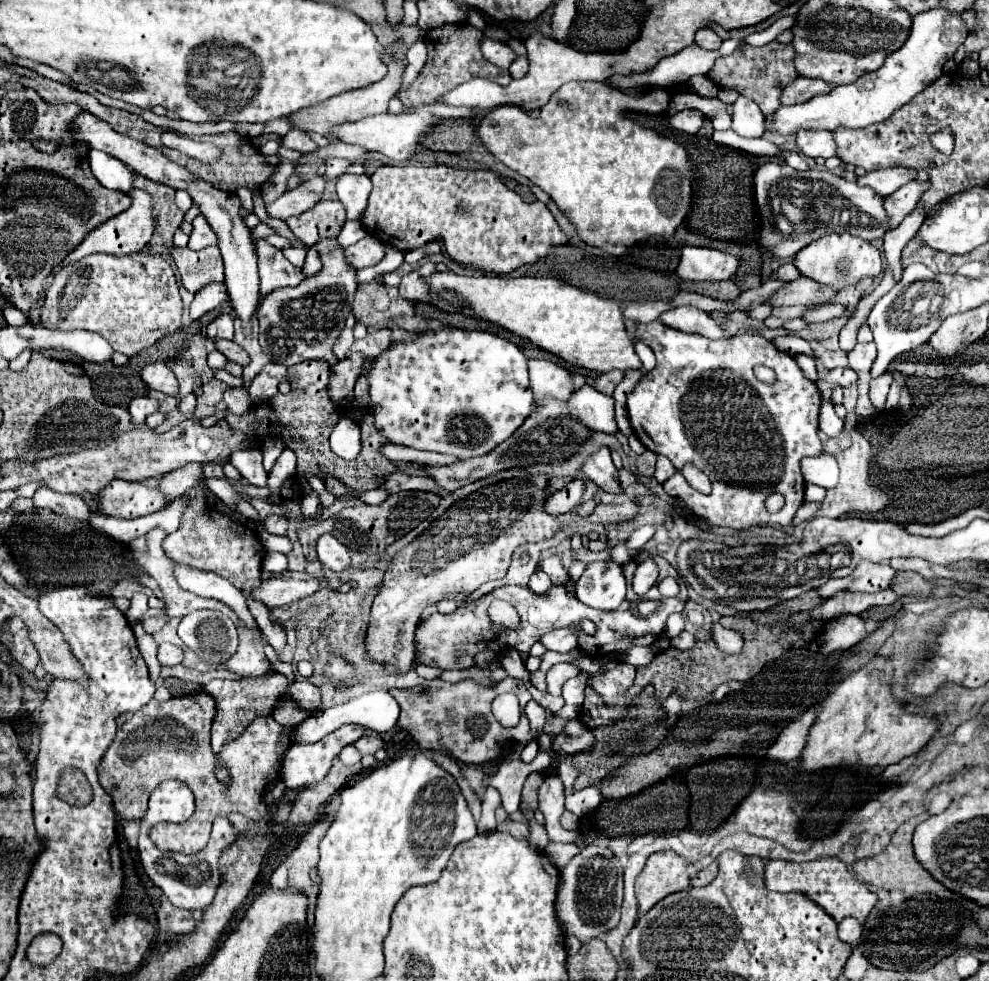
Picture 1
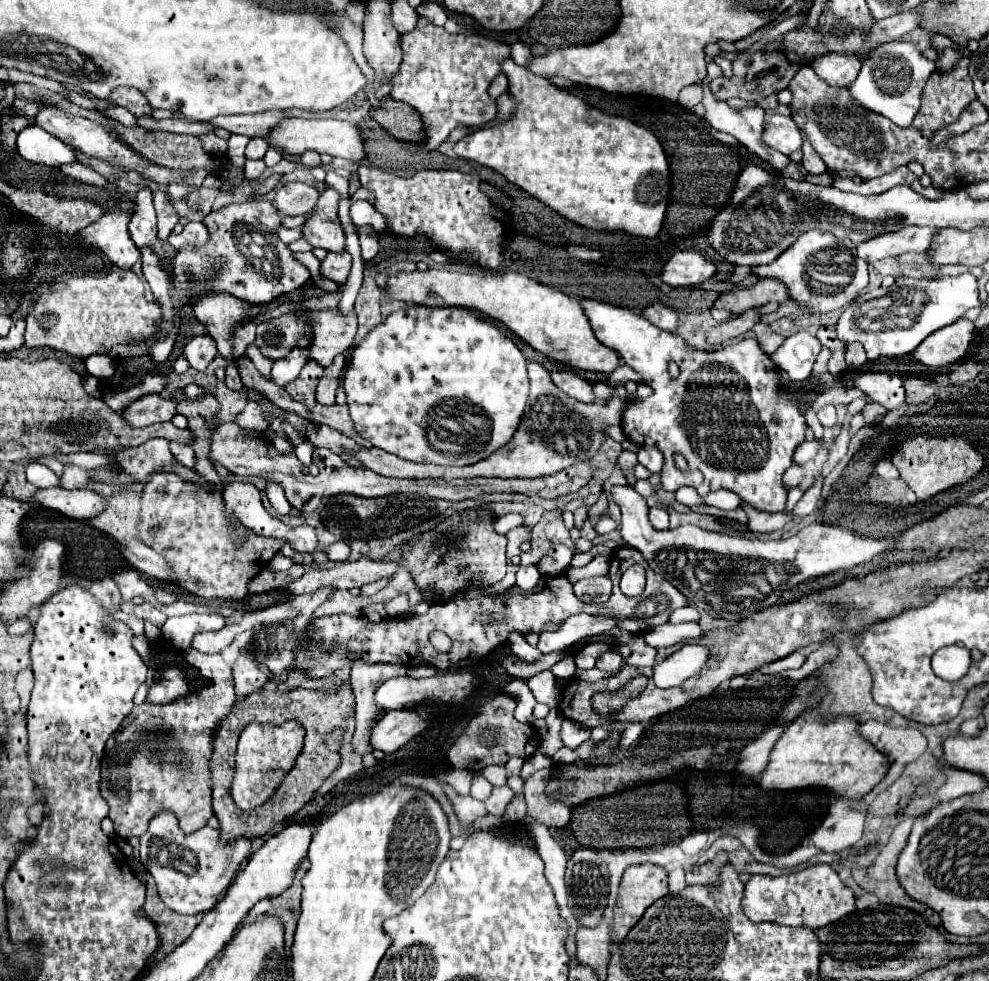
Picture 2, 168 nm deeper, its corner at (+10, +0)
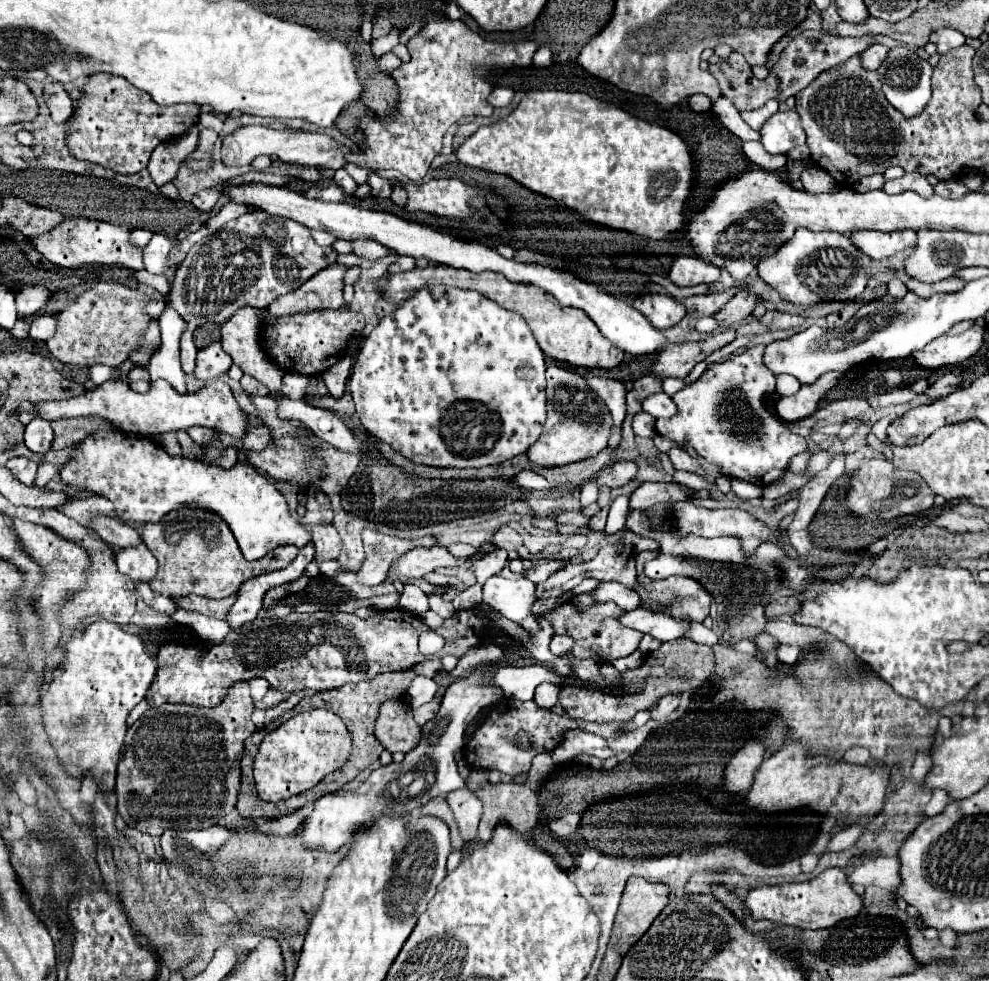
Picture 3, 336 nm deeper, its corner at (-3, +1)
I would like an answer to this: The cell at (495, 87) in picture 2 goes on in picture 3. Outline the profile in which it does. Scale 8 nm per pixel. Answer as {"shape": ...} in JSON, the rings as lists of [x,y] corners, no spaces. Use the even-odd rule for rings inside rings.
{"shape":[[[495,88],[495,90],[489,94],[489,102],[491,102],[491,106],[495,106],[495,108],[507,106],[507,104],[511,102],[511,98],[513,98],[513,90],[511,90],[511,88]]]}

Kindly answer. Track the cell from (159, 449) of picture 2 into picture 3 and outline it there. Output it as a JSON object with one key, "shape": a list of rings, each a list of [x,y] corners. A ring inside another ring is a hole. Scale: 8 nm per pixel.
{"shape":[[[117,428],[97,430],[97,434],[91,434],[73,448],[59,476],[67,486],[109,498],[123,522],[157,524],[179,506],[215,512],[227,522],[247,560],[259,560],[283,544],[303,548],[311,540],[311,532],[289,512],[285,496],[253,466],[237,462],[225,470],[203,460],[169,456],[151,436],[141,438],[139,434],[125,434]]]}

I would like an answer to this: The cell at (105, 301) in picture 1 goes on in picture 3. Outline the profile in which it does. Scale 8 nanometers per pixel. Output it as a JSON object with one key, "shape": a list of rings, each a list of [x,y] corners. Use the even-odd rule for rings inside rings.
{"shape":[[[99,282],[89,292],[81,294],[73,304],[69,304],[59,318],[57,332],[47,340],[49,352],[65,364],[75,364],[89,368],[93,364],[119,366],[125,362],[135,348],[141,344],[151,318],[145,314],[145,306],[151,302],[147,288],[131,290],[123,284]]]}

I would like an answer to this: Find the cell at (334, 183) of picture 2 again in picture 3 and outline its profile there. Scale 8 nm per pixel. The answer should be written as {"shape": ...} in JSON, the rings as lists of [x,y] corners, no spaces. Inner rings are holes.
{"shape":[[[353,164],[345,166],[345,170],[347,170],[359,184],[367,183],[369,174],[371,174],[371,170],[367,170],[367,168],[359,168],[359,166],[353,166]]]}

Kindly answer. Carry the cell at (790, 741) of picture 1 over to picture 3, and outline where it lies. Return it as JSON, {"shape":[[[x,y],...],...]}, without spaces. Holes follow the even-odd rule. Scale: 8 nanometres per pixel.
{"shape":[[[747,742],[727,764],[723,772],[725,790],[731,794],[747,792],[753,784],[753,774],[757,766],[763,762],[767,750],[761,742]]]}

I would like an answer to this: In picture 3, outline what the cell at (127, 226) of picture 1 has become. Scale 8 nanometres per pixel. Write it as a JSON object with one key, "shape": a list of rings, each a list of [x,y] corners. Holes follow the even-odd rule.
{"shape":[[[65,218],[61,224],[57,224],[51,232],[35,236],[33,246],[53,264],[63,268],[79,268],[85,264],[121,264],[131,270],[143,268],[141,248],[135,248],[129,244],[129,228],[115,226],[109,222],[99,220],[87,220],[87,218]]]}

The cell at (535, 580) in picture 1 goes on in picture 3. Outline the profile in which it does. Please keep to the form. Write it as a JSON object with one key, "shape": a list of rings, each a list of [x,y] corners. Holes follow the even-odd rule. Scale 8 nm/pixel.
{"shape":[[[549,560],[549,562],[539,562],[539,564],[535,564],[533,568],[529,568],[527,572],[525,572],[525,578],[529,578],[533,584],[537,584],[537,582],[543,582],[543,580],[547,580],[555,570],[559,570],[563,566],[563,562],[561,560]]]}

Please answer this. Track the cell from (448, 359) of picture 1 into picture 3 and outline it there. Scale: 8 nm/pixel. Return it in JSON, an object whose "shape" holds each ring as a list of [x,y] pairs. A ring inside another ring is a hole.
{"shape":[[[423,286],[413,294],[409,300],[405,300],[395,312],[383,316],[379,324],[373,328],[373,332],[363,340],[363,346],[357,354],[351,378],[349,378],[349,392],[353,396],[357,416],[365,430],[379,438],[381,442],[389,444],[395,452],[403,454],[407,460],[415,464],[425,466],[437,466],[437,468],[483,468],[483,466],[497,466],[503,464],[509,458],[515,458],[529,450],[533,442],[541,436],[545,416],[547,416],[547,398],[545,398],[545,356],[527,326],[527,322],[511,312],[495,304],[493,300],[481,296],[473,290],[461,290],[453,286]]]}

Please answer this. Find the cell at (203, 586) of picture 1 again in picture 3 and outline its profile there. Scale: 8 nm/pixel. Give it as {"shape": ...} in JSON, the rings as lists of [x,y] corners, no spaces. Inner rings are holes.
{"shape":[[[93,518],[89,522],[89,528],[105,542],[109,542],[115,548],[125,548],[125,546],[135,546],[141,542],[141,536],[135,528],[127,526],[121,520],[115,518]]]}

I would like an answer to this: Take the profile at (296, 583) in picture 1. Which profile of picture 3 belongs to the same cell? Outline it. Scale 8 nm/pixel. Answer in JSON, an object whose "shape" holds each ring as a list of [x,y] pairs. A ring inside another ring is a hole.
{"shape":[[[415,548],[403,554],[401,558],[395,560],[393,570],[399,576],[407,578],[421,578],[429,572],[435,572],[439,568],[453,568],[453,566],[463,566],[463,558],[451,556],[445,548]]]}

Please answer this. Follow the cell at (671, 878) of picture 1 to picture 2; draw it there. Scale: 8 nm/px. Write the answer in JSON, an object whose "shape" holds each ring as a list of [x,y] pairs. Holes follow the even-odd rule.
{"shape":[[[654,863],[630,865],[624,871],[618,901],[614,907],[612,939],[622,941],[638,923],[644,911],[668,893],[668,873]]]}

